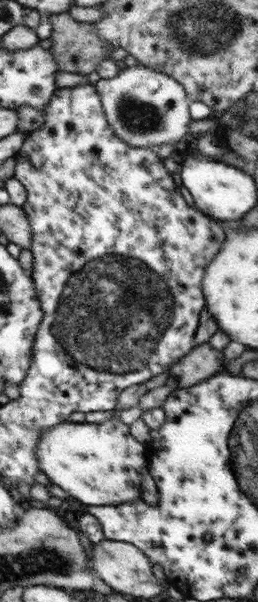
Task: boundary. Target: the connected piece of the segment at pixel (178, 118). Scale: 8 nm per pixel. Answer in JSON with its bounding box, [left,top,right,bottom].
[94,64,191,148]

